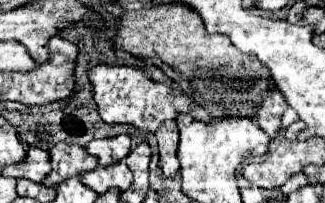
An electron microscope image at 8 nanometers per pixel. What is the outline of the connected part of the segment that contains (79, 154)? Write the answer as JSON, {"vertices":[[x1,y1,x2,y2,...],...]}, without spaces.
{"vertices":[[59,142,57,146,51,148,51,166,53,170,45,176,43,184,45,186,59,186,59,182,71,178,71,176,81,176,87,170,95,170,99,166,97,158,89,156,85,148,81,146,71,146,65,142]]}

